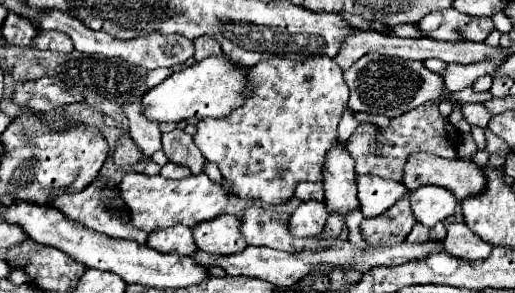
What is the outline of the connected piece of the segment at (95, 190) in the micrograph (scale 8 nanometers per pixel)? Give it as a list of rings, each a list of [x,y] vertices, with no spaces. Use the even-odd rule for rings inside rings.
[[[98,175],[86,189],[78,191],[78,193],[66,193],[66,195],[58,195],[52,199],[52,205],[58,207],[60,211],[64,211],[66,217],[74,219],[76,223],[90,227],[94,231],[100,231],[104,235],[110,237],[118,237],[118,239],[134,239],[138,243],[146,243],[148,233],[134,227],[132,219],[130,219],[130,211],[126,209],[126,203],[120,195],[120,187],[118,185],[108,185],[106,181],[102,181],[102,177]]]

